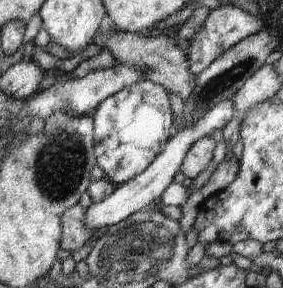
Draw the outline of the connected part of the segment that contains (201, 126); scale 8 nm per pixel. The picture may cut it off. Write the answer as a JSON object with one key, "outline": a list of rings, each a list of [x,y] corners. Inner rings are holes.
{"outline":[[[223,101],[221,105],[216,105],[213,109],[210,109],[203,115],[203,119],[195,123],[195,125],[189,125],[187,129],[182,129],[170,138],[165,144],[162,150],[158,153],[153,163],[142,171],[139,175],[136,175],[133,179],[130,179],[127,183],[117,186],[115,191],[99,201],[99,203],[91,204],[85,211],[85,223],[87,227],[95,233],[101,227],[111,227],[117,222],[127,219],[131,214],[143,210],[147,205],[151,205],[153,201],[160,199],[163,195],[163,191],[173,183],[173,177],[177,175],[177,171],[181,169],[183,159],[187,155],[189,147],[197,139],[203,139],[203,137],[211,137],[212,133],[223,129],[233,117],[237,116],[235,107],[233,107],[233,101]]]}

